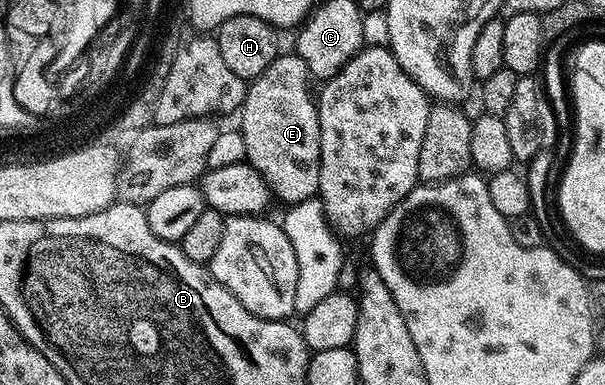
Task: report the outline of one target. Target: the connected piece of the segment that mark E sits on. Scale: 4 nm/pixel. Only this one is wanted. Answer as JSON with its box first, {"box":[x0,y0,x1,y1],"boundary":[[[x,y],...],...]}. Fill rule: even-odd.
{"box":[239,52,321,204],"boundary":[[[295,52],[278,53],[277,59],[258,78],[248,83],[245,104],[239,111],[239,129],[243,140],[247,140],[245,162],[259,171],[274,199],[282,198],[285,204],[306,201],[319,194],[319,172],[321,171],[321,137],[319,116],[314,95],[309,95],[311,75],[307,64]]]}

